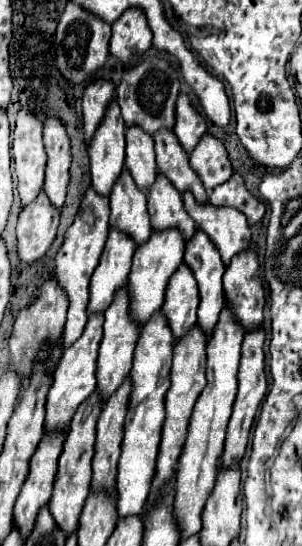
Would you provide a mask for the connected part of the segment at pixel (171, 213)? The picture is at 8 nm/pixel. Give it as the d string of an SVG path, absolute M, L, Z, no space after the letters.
M159 172L155 184L151 186L151 192L147 192L147 208L151 226L155 230L179 228L185 234L185 240L195 234L195 222L187 216L181 194L175 192L175 188L171 188L171 182L165 176L159 176Z

